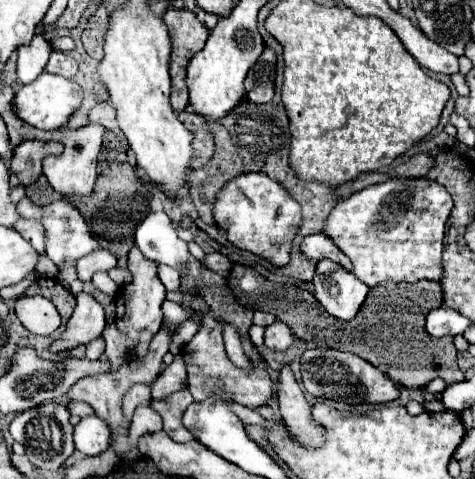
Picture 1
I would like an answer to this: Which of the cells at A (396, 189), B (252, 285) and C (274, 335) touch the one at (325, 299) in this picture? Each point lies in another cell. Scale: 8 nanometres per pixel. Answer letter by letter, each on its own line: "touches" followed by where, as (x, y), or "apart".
A: touches (360, 279)
B: touches (330, 313)
C: apart

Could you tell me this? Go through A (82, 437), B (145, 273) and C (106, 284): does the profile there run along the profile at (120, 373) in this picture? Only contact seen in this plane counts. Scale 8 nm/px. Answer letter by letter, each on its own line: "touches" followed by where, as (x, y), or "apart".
A: touches (106, 422)
B: touches (150, 341)
C: apart

